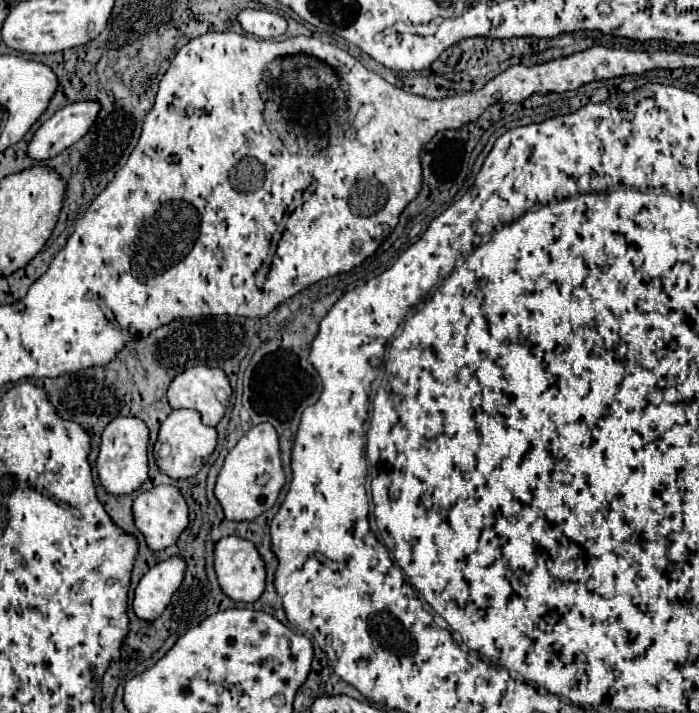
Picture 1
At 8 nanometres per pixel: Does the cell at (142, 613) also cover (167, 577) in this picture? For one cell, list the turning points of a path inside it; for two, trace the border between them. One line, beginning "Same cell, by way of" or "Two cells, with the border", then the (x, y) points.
Same cell, by way of (145, 594)

